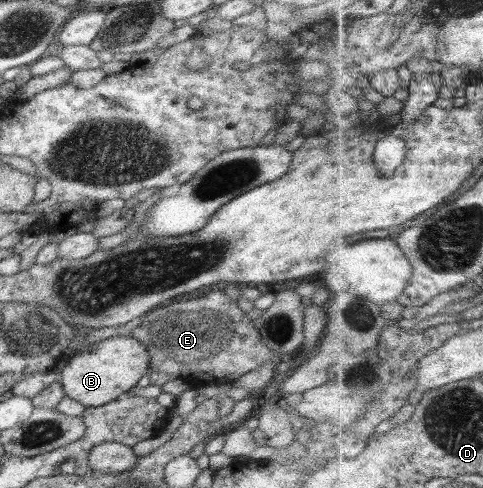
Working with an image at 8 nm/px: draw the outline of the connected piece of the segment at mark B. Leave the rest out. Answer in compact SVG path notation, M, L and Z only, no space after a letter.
M116 336L98 342L84 352L71 356L60 374L65 396L88 407L100 407L117 400L136 387L138 381L149 374L151 368L148 348L132 337Z

